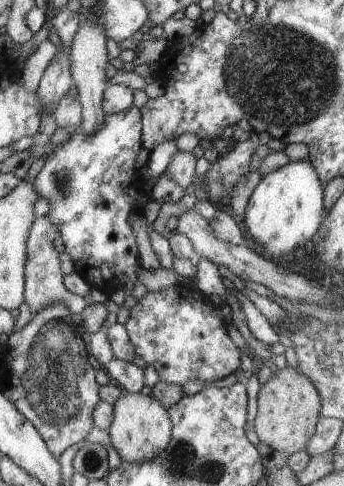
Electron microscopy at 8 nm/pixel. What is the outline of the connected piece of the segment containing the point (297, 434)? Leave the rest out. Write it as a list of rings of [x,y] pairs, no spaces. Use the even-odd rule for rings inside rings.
[[[287,367],[277,370],[266,383],[262,384],[258,393],[258,409],[254,420],[254,429],[260,442],[270,446],[273,452],[285,453],[286,456],[294,452],[303,452],[306,450],[311,437],[316,433],[316,424],[321,417],[321,405],[317,389],[305,375],[299,373],[297,369]]]

